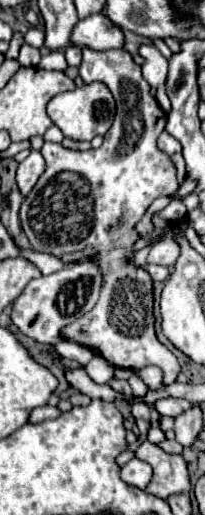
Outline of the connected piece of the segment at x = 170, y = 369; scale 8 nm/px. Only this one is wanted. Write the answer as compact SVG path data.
M83 49L83 63L81 63L81 79L89 84L93 81L105 83L117 103L117 115L113 121L113 127L107 131L105 141L99 149L89 151L71 151L65 149L61 143L45 143L41 149L41 155L45 157L45 173L39 177L37 187L31 189L31 193L23 199L21 205L21 225L25 235L29 237L35 251L51 253L55 257L61 257L65 261L79 261L87 255L93 255L101 261L101 267L105 269L105 283L103 293L99 297L99 303L81 319L67 325L63 329L63 337L81 345L87 345L95 351L99 351L111 365L135 369L145 365L157 365L165 373L165 381L171 385L179 375L179 361L177 357L159 343L153 329L153 293L151 293L151 279L145 269L127 265L127 253L131 245L137 239L135 223L143 217L143 213L149 209L149 205L161 197L177 191L177 169L171 157L157 147L157 137L165 129L167 115L161 111L157 101L149 93L149 83L141 75L141 67L133 63L131 55L123 49L109 49L109 51L91 51Z

